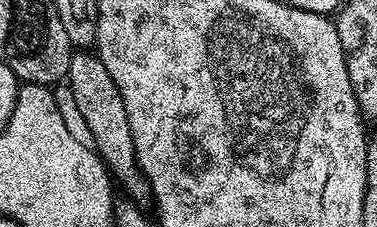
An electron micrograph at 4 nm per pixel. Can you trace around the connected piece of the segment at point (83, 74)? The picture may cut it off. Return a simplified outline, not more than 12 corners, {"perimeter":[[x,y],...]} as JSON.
{"perimeter":[[92,51],[66,84],[123,196],[152,201],[118,83]]}

